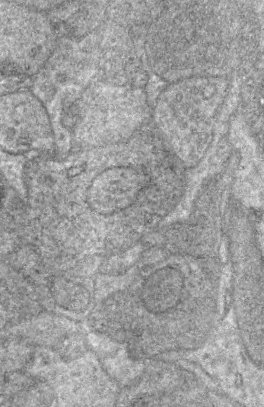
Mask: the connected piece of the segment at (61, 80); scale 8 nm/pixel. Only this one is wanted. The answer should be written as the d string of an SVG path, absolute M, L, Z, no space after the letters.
M98 29L81 38L71 38L67 35L57 37L53 52L33 77L29 90L42 103L48 114L57 156L66 156L74 150L72 131L62 124L63 112L65 108L76 103L87 87L100 79L98 63L101 53Z

